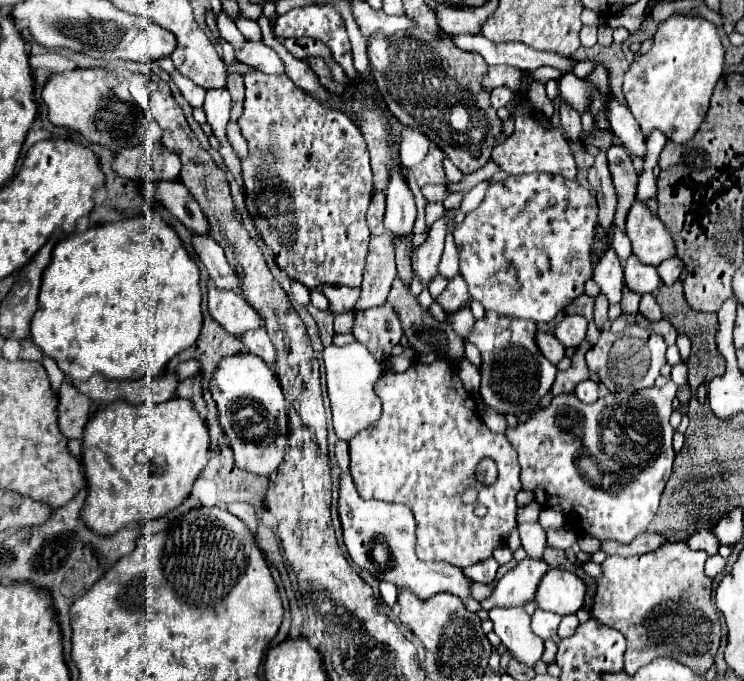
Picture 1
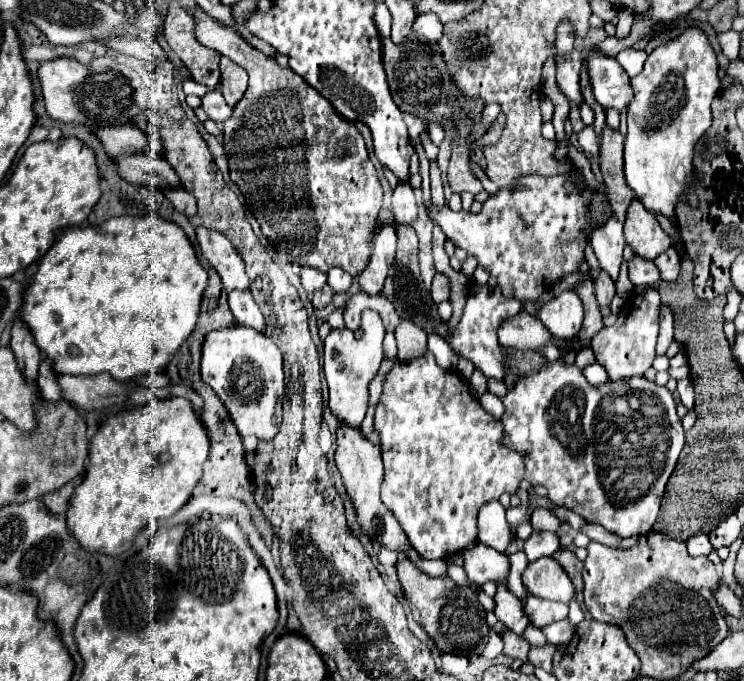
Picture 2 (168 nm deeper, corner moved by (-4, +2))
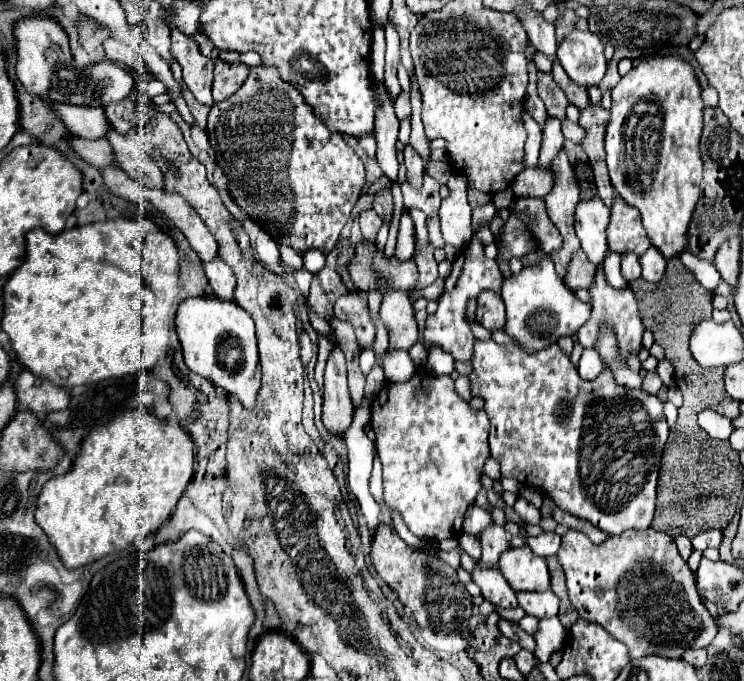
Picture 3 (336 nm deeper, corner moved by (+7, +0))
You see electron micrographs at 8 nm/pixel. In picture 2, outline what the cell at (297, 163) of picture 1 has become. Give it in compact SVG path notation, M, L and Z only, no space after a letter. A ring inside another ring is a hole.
M198 12L194 22L196 38L204 46L212 46L212 50L230 58L250 74L248 90L234 108L234 116L224 122L222 132L224 150L230 162L230 178L244 194L246 204L260 222L264 236L280 254L286 256L290 264L310 266L324 274L338 266L352 276L360 276L372 254L372 242L376 236L374 226L382 208L382 186L356 122L348 122L344 116L340 116L336 108L302 76L290 68L282 68L274 58L254 50L234 32L224 30L206 12ZM336 156L342 160L334 162Z

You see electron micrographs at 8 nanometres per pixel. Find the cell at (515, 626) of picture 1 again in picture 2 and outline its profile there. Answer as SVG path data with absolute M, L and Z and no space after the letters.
M476 542L474 546L468 546L468 550L464 550L462 556L464 570L472 582L494 582L496 586L508 587L510 562L506 554L482 542Z

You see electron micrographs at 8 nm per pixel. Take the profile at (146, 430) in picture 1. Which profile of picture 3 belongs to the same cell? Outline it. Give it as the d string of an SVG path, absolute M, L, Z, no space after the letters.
M141 408L125 412L93 430L83 440L81 456L75 458L67 474L53 476L45 482L41 496L37 498L35 520L49 536L65 568L73 570L87 566L111 552L125 550L149 534L155 534L169 520L179 498L183 496L193 476L193 464L195 444L181 426L163 424L163 420Z

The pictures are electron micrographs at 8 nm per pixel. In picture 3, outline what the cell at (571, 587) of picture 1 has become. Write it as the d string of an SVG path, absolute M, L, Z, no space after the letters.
M529 546L509 548L499 558L499 570L515 592L545 592L549 590L549 570L541 556L535 556Z

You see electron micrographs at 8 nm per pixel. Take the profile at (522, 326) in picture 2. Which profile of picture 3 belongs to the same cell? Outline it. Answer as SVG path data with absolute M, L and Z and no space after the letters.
M481 292L481 296L477 296L475 314L477 314L477 322L487 330L491 328L503 330L505 326L505 306L497 292Z

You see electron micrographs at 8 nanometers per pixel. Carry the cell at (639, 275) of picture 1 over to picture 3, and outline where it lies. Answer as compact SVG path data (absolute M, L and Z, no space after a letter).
M621 254L621 274L627 282L633 282L637 278L641 278L641 264L637 254Z

